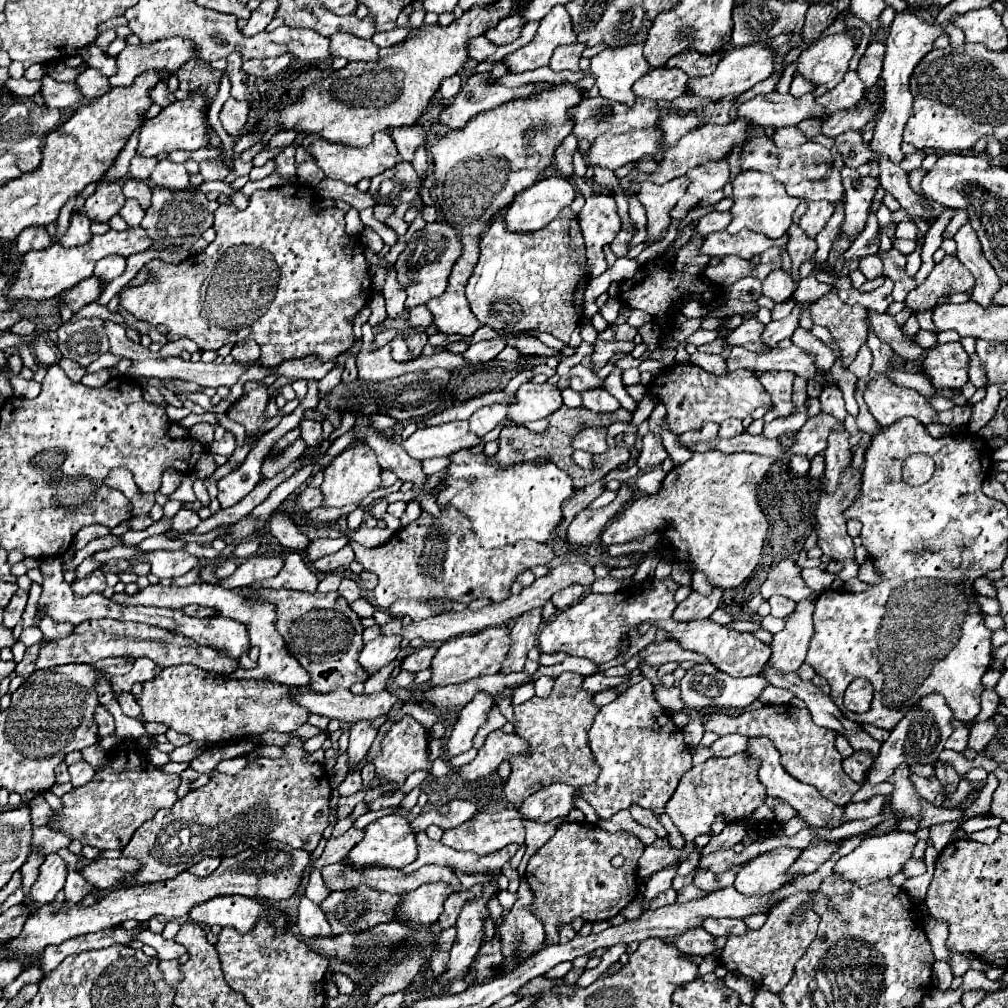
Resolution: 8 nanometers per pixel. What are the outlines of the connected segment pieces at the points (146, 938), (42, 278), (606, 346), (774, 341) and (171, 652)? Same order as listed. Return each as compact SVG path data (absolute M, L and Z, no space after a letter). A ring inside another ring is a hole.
M141 930L139 934L135 934L135 940L141 940L147 946L153 946L157 950L159 960L178 959L187 952L185 946L173 942L173 940L165 940L161 934L153 934L151 930Z
M137 226L137 228L129 228L125 232L109 230L105 234L95 234L85 246L77 246L77 248L65 248L61 244L51 244L47 250L27 252L23 256L21 266L19 266L17 280L9 288L9 298L11 300L23 300L23 298L47 300L47 298L55 298L61 292L73 288L77 282L93 276L93 268L95 268L97 260L101 260L101 258L105 258L109 254L119 254L119 256L127 258L131 254L149 250L151 244L153 242L149 240L147 232L141 226Z
M597 340L593 344L593 354L591 354L591 364L593 364L593 370L601 370L613 354L617 352L631 352L635 348L633 342L605 342L605 340Z
M803 302L803 304L797 304L793 308L793 312L783 318L783 320L777 320L777 322L769 322L765 326L765 332L761 334L763 342L769 346L769 348L775 348L783 338L789 338L797 328L799 328L799 318L801 318L801 310L805 310L809 306L809 302Z
M89 620L75 626L75 632L67 638L53 640L47 646L41 648L37 668L53 668L61 664L95 664L97 660L109 658L109 656L123 656L131 654L133 658L151 658L159 668L175 666L175 664L193 664L201 670L217 672L217 674L231 674L239 668L239 660L229 658L213 648L197 646L197 642L179 636L169 630L161 630L157 626L137 624L137 622L119 622L119 620Z

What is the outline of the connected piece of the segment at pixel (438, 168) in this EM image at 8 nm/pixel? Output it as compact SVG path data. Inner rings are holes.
M561 84L561 86L553 86L549 90L541 90L529 98L509 100L503 106L477 114L469 122L469 126L465 126L465 130L449 132L431 148L433 164L435 164L433 174L435 174L435 184L437 184L435 194L437 194L437 204L441 208L441 216L449 226L453 226L461 234L461 242L463 242L463 256L453 266L447 290L441 296L429 300L429 304L427 304L429 312L433 314L433 326L437 326L439 332L473 336L477 332L477 328L481 326L477 322L477 318L473 318L473 314L469 310L469 302L465 298L465 282L469 280L469 276L473 272L473 264L477 264L477 256L479 256L477 240L485 232L487 222L501 208L511 204L513 198L521 190L525 190L529 184L533 186L537 176L553 162L553 154L555 154L557 146L565 140L565 136L569 136L573 132L573 118L569 118L569 110L573 106L577 106L577 102L581 102L581 98L583 98L583 90L579 90L575 84Z

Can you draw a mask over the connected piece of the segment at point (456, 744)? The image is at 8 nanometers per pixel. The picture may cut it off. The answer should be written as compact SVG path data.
M477 694L473 702L469 702L469 706L465 706L459 712L459 720L455 722L451 738L447 742L445 758L453 758L457 754L471 750L473 736L477 734L479 726L487 720L487 710L491 706L493 706L493 700L489 698L489 694Z

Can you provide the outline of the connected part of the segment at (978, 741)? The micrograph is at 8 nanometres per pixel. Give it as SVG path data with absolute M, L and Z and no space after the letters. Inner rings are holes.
M985 720L979 722L971 728L971 738L969 738L969 748L973 748L975 752L983 752L983 748L987 746L987 742L997 734L997 724L993 720Z

